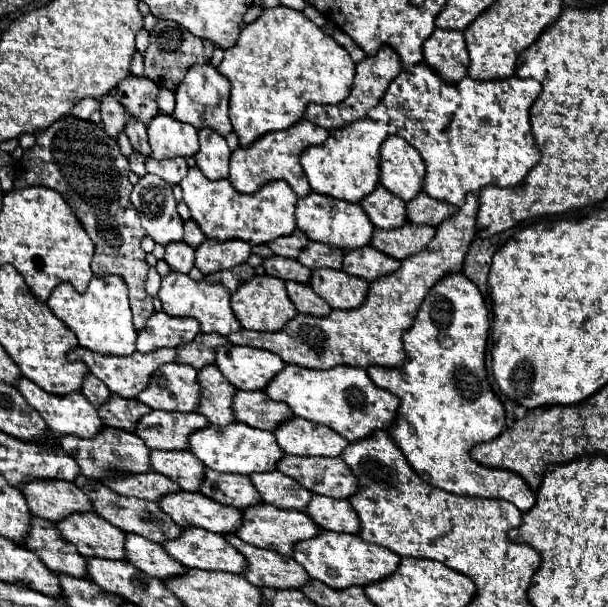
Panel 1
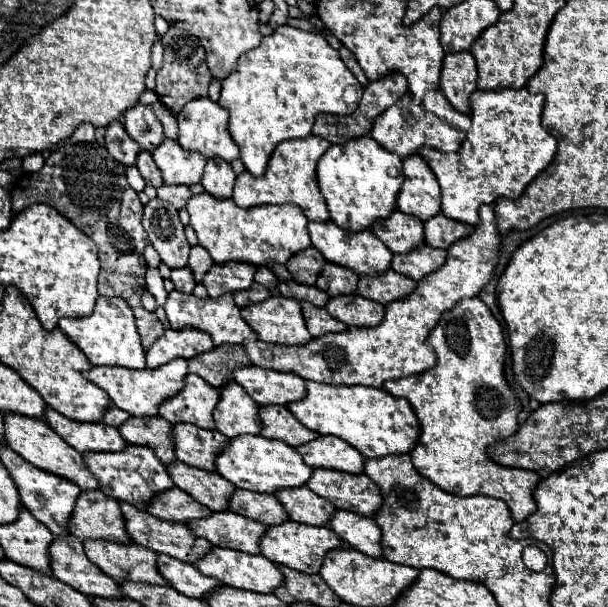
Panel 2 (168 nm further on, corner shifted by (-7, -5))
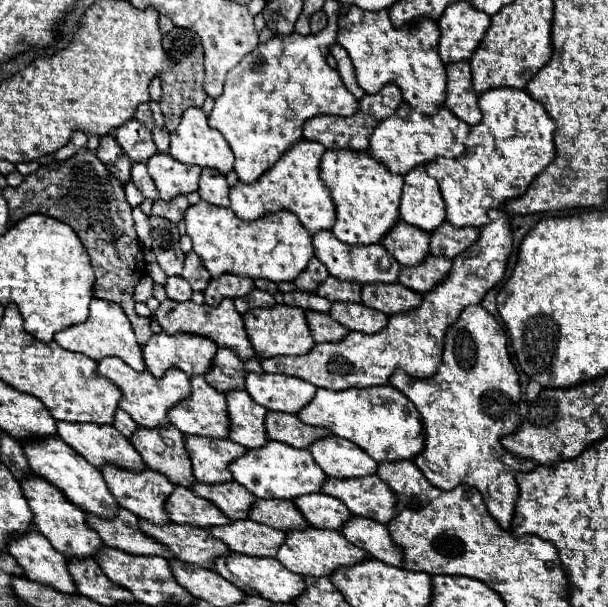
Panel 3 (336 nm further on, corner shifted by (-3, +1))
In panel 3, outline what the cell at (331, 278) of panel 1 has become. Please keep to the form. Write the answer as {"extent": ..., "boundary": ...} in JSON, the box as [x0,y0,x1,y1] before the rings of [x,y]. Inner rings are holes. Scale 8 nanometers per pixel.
{"extent":[329,301,387,333],"boundary":[[[335,301],[329,315],[345,325],[349,331],[363,331],[363,333],[377,333],[387,325],[387,315],[371,309],[363,303],[347,303]]]}

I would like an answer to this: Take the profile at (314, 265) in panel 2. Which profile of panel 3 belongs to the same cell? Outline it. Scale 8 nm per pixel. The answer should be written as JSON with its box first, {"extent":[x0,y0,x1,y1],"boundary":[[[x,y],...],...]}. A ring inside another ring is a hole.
{"extent":[295,257,327,291],"boundary":[[[313,257],[311,261],[309,261],[309,265],[307,265],[307,269],[303,271],[303,273],[299,273],[299,277],[295,279],[295,285],[297,285],[297,289],[299,291],[315,291],[317,289],[317,285],[323,281],[323,279],[327,279],[327,267],[317,259],[317,257]]]}

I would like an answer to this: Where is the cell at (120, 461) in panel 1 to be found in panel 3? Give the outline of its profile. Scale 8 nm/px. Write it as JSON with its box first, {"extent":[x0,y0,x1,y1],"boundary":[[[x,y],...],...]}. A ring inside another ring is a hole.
{"extent":[101,463,175,523],"boundary":[[[107,463],[101,467],[101,475],[103,475],[109,491],[113,493],[113,497],[117,499],[117,503],[121,507],[133,511],[137,517],[149,519],[151,523],[169,523],[169,517],[163,509],[163,503],[173,493],[175,485],[171,485],[171,481],[163,473],[153,471],[149,467],[145,467],[141,471],[131,471],[131,469],[123,469],[123,467]]]}

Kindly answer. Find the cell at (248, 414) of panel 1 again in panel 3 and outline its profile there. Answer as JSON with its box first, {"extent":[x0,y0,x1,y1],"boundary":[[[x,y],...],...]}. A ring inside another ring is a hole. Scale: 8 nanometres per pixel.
{"extent":[265,411,331,449],"boundary":[[[269,411],[267,413],[265,429],[267,429],[269,439],[287,443],[291,447],[301,447],[301,449],[307,449],[309,443],[331,435],[329,429],[305,425],[297,415],[279,413],[279,411]]]}

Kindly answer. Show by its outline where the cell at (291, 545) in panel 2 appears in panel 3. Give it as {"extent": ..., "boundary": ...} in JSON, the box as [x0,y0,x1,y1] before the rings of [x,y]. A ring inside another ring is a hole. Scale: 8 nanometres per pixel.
{"extent":[277,527,367,577],"boundary":[[[305,527],[305,529],[291,529],[285,531],[285,541],[277,551],[277,561],[285,565],[289,571],[297,575],[315,575],[315,577],[329,577],[337,567],[351,567],[359,561],[363,561],[367,553],[363,549],[351,545],[341,531],[335,529],[317,529],[317,527]]]}

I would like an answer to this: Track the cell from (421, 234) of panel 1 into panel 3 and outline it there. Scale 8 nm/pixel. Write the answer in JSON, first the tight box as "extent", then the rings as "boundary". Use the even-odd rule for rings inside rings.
{"extent":[399,255,451,293],"boundary":[[[429,255],[419,265],[401,267],[399,283],[417,293],[425,293],[427,289],[431,289],[433,285],[443,281],[443,277],[449,273],[449,269],[451,269],[451,259]]]}

